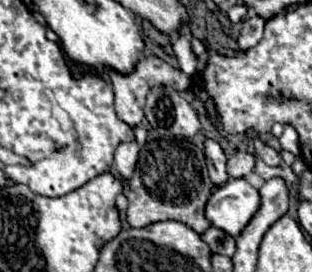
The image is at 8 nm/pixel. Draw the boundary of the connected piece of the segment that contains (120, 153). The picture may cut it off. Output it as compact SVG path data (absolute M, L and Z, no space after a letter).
M136 141L118 145L118 149L114 153L114 167L116 167L116 171L118 171L118 175L122 179L130 179L132 177L136 161L138 161L138 153L140 153L140 147L138 147Z

